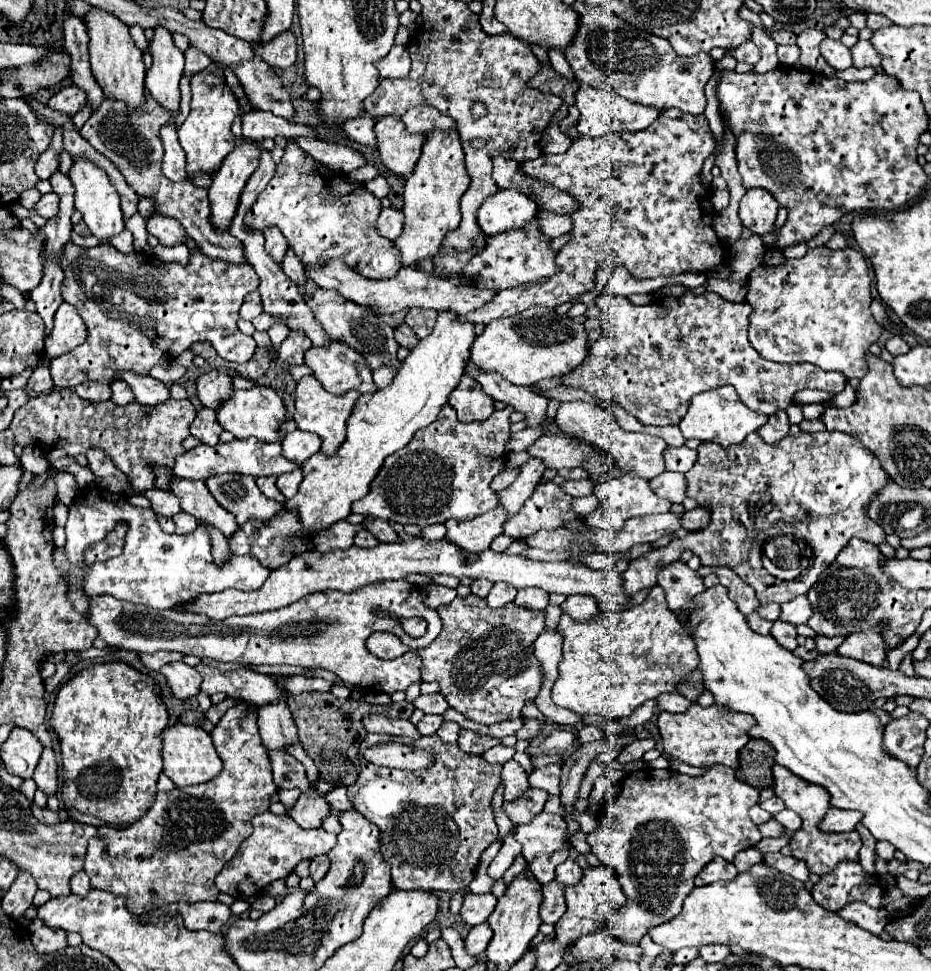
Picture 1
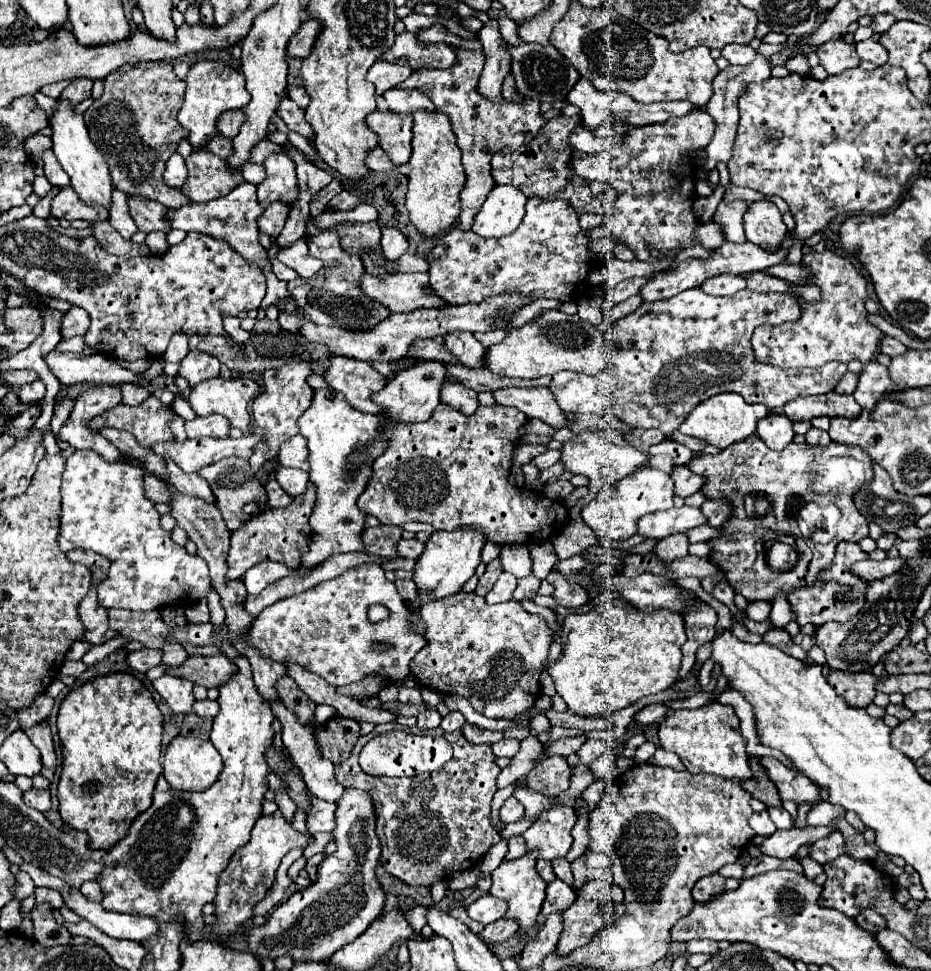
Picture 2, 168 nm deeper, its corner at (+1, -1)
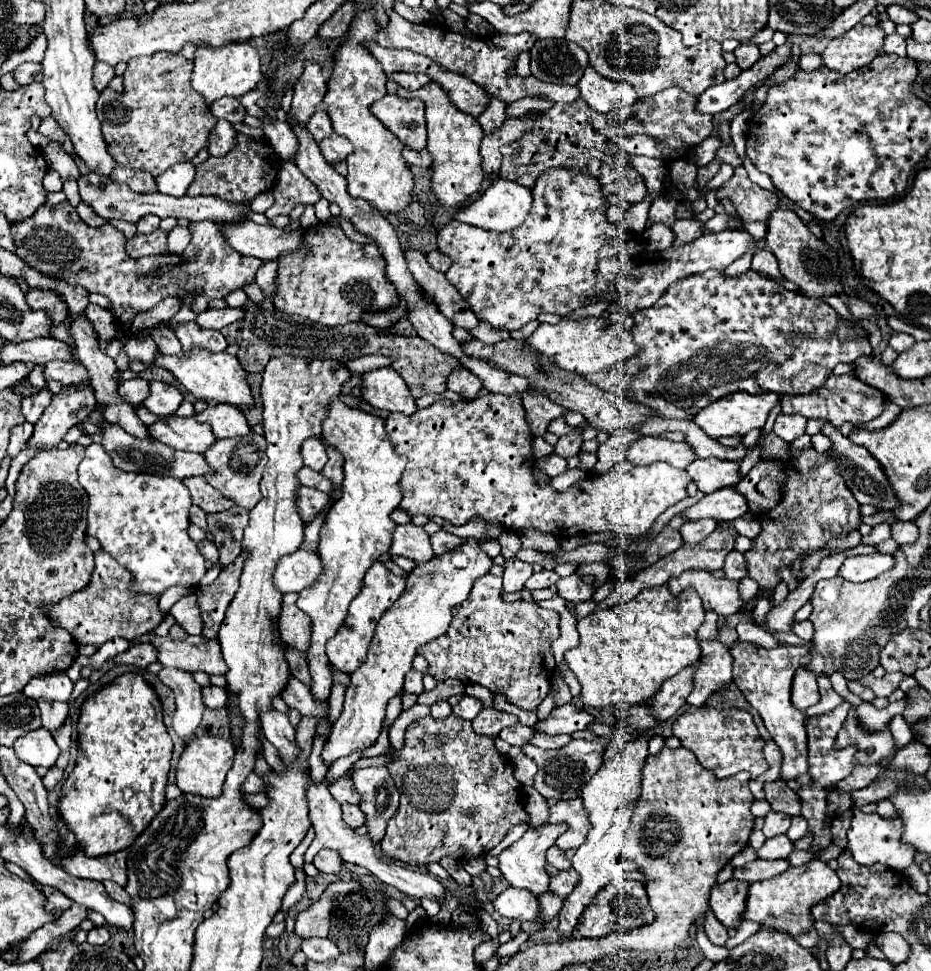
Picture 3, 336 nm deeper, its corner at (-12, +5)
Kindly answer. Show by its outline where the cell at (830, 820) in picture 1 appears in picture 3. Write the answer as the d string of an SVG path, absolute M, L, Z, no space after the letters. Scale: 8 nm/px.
M778 834L766 840L766 844L758 850L758 858L764 858L764 860L788 858L792 850L794 850L794 842L786 834Z

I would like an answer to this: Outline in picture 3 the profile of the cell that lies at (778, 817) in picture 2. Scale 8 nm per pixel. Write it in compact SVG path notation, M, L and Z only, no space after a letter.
M794 816L792 826L790 826L790 830L786 834L788 834L788 838L794 838L794 842L796 842L798 838L802 838L806 834L806 830L808 830L806 818L804 816Z

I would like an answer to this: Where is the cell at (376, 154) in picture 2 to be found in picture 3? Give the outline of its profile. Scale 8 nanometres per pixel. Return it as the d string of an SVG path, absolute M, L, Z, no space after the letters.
M404 148L404 160L408 166L430 166L430 154L426 150L414 152L410 148Z

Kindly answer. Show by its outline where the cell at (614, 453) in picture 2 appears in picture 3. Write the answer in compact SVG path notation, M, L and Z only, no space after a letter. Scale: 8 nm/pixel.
M642 436L628 448L628 462L634 466L646 466L656 460L668 462L674 468L686 468L694 458L694 452L684 444L662 440L656 436Z

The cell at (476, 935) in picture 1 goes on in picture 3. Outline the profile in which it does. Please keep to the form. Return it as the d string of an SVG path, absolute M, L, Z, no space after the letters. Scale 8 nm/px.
M552 892L542 894L542 896L538 898L538 922L548 924L550 918L554 918L554 916L560 912L562 902L564 902L564 900L558 898L558 896L552 894Z

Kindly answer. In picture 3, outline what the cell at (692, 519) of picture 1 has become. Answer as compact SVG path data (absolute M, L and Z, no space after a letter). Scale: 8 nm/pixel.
M762 460L748 472L748 476L740 480L736 492L746 498L750 514L762 514L778 502L780 484L782 484L782 466Z

